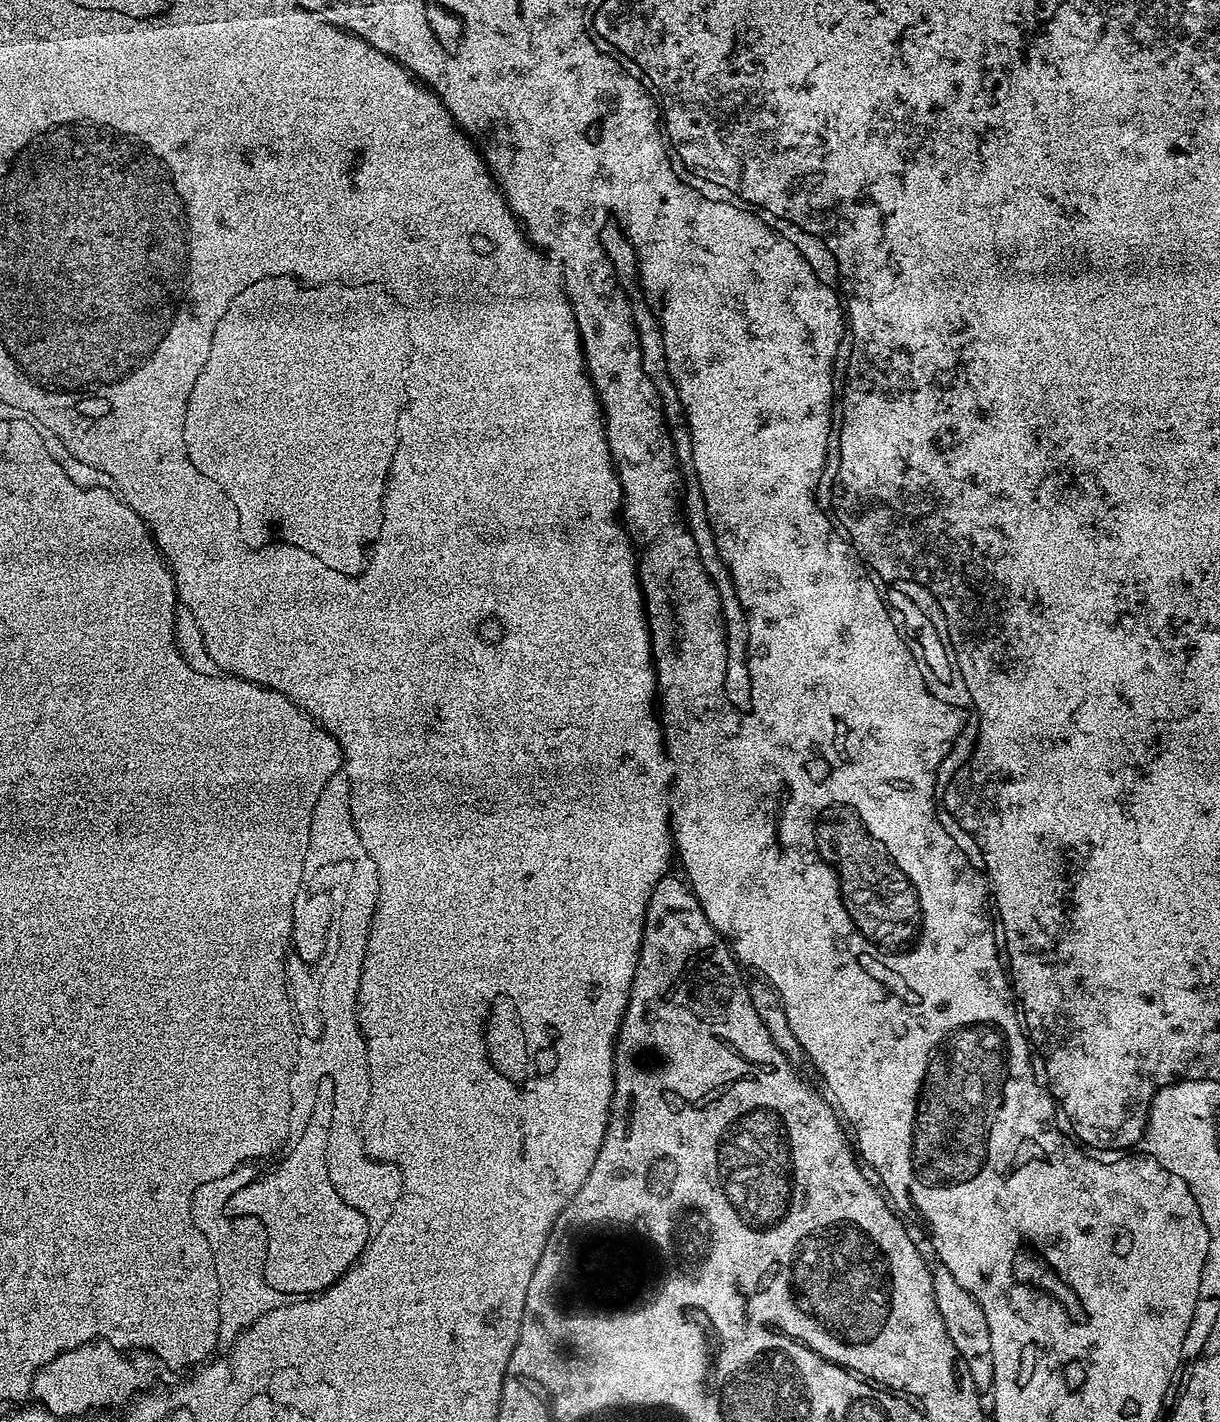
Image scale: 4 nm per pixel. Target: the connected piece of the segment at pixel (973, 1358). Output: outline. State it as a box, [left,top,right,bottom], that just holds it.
[931,1263,994,1389]

